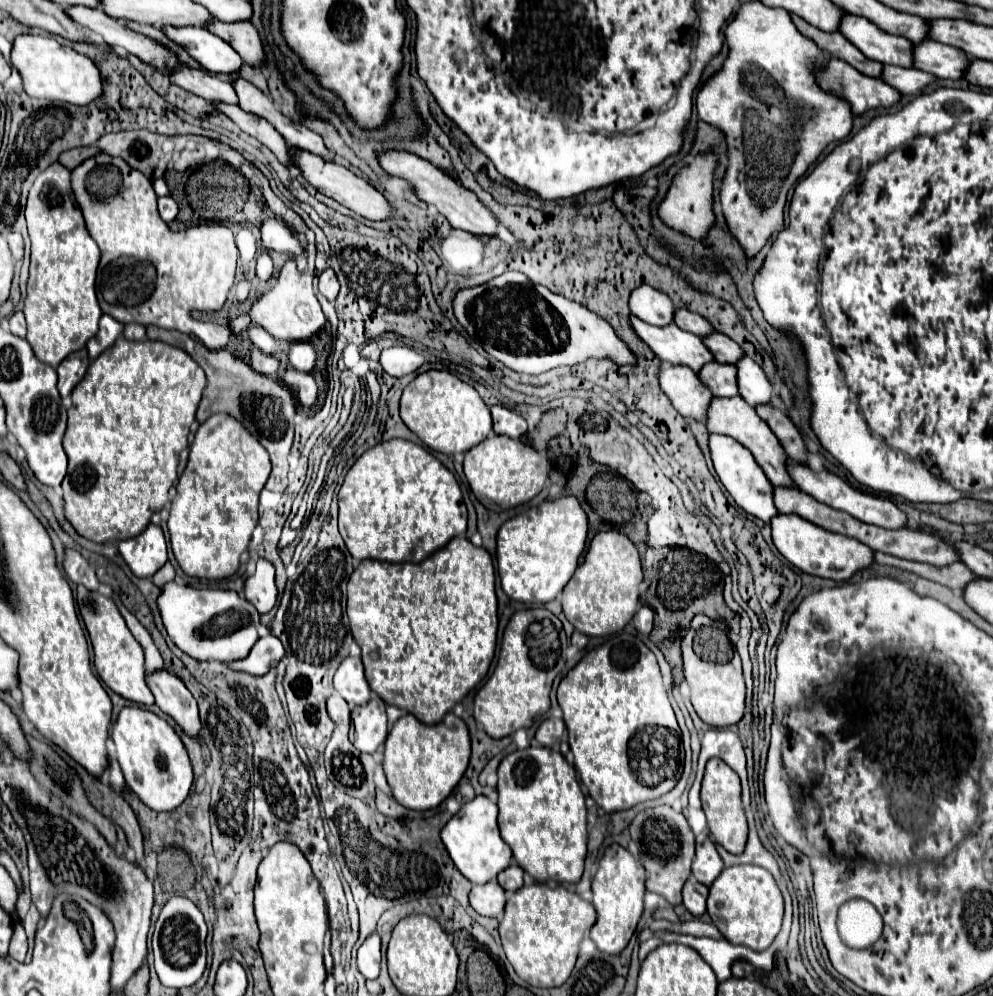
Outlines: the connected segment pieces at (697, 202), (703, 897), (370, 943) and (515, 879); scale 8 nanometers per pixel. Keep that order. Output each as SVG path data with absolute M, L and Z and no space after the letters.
M699 154L687 168L679 170L673 178L673 184L659 206L659 218L691 238L705 238L707 230L713 226L715 216L711 210L711 180L715 176L715 158L713 154Z
M693 876L687 880L683 888L683 904L693 916L703 916L707 912L707 888L701 886Z
M377 932L369 934L367 940L361 944L359 954L357 954L357 964L359 972L367 978L373 980L379 976L379 964L381 964L381 938Z
M511 864L509 868L505 868L501 874L499 874L499 884L505 888L505 890L519 890L523 886L523 868L519 864Z

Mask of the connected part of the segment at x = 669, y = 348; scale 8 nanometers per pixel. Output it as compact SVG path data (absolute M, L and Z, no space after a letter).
M631 316L631 324L633 324L635 332L639 334L639 338L643 342L647 342L649 348L663 362L683 364L683 366L689 366L695 372L699 372L703 368L703 364L715 360L711 350L703 344L703 338L699 338L691 332L683 332L675 324L661 328L661 326L645 324L643 320L639 320L635 316Z

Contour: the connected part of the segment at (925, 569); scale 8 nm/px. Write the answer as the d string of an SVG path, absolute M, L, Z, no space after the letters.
M875 552L875 562L877 564L885 564L885 566L893 566L893 568L901 568L907 572L913 572L925 580L931 582L939 582L951 590L959 590L963 592L963 588L969 584L969 580L975 580L975 574L961 562L955 562L951 566L945 568L935 568L931 564L923 564L923 562L911 562L911 560L903 560L903 558L895 558L889 554L881 554Z

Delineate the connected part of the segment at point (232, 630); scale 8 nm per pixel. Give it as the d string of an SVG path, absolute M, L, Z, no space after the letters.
M169 582L161 588L157 600L163 624L173 642L195 660L219 660L233 662L247 658L253 644L259 640L257 626L261 616L257 608L233 590L199 590Z

